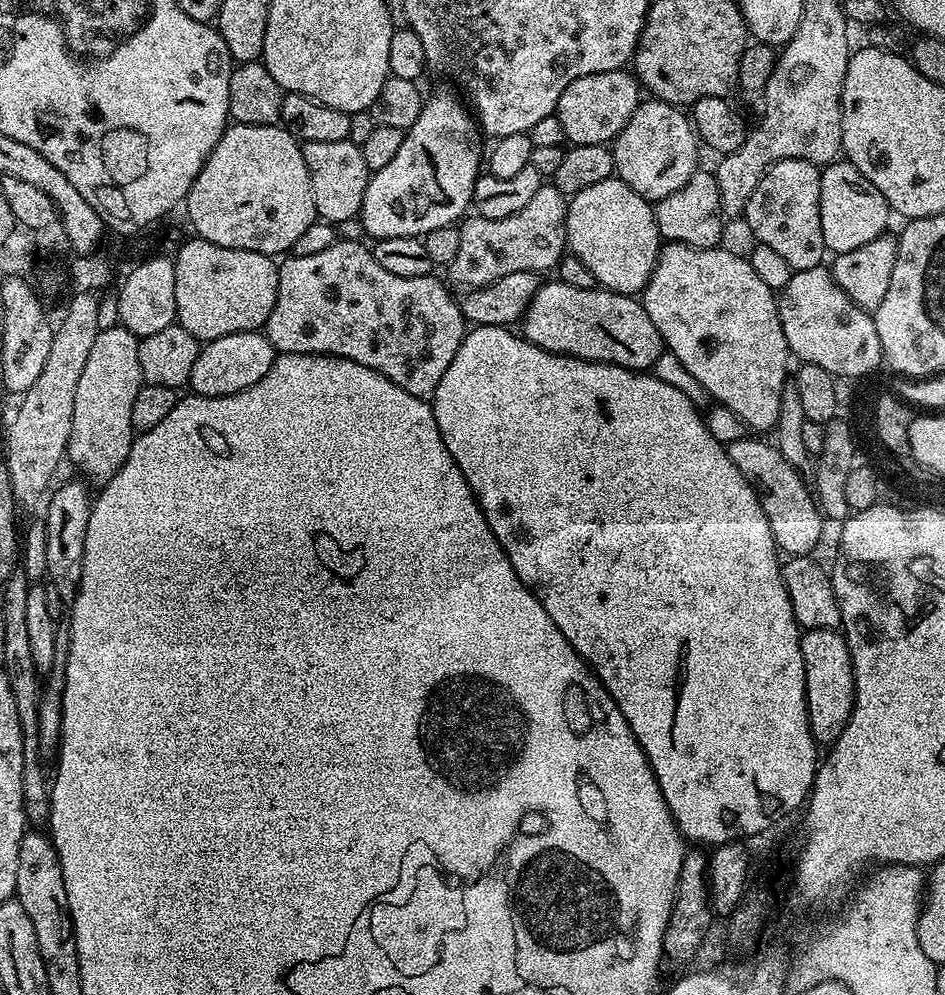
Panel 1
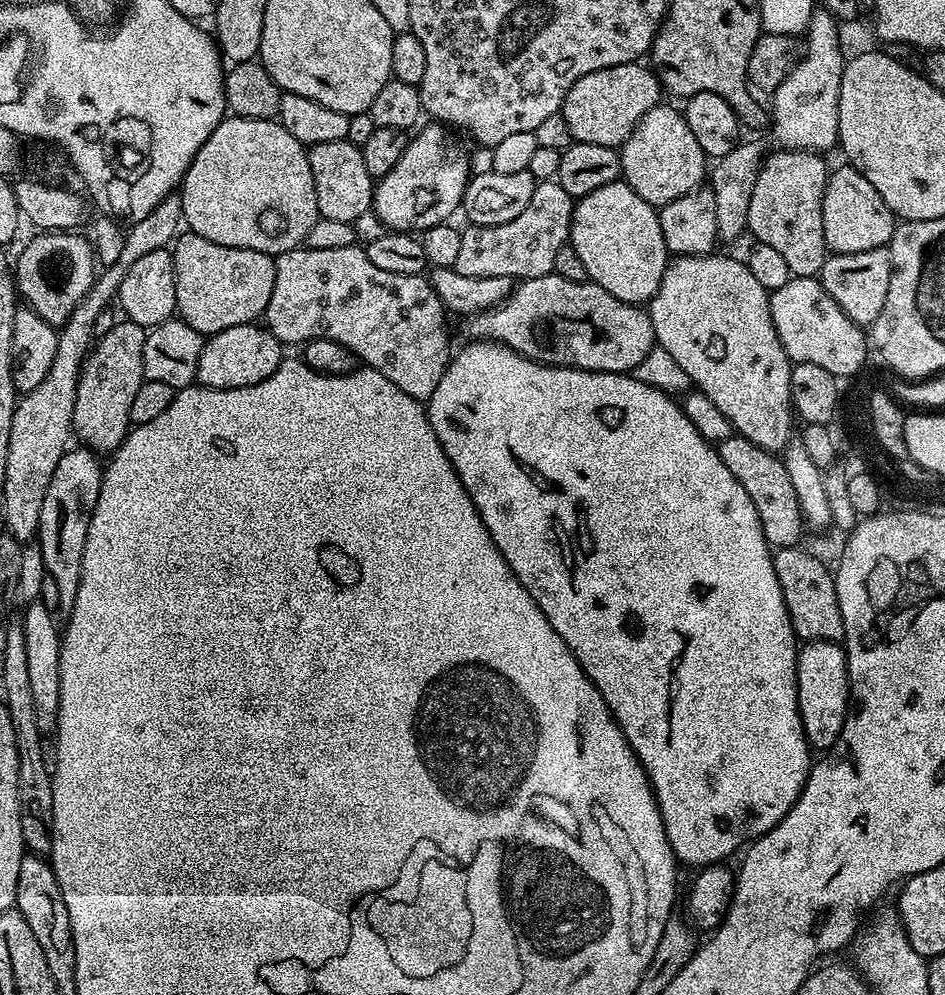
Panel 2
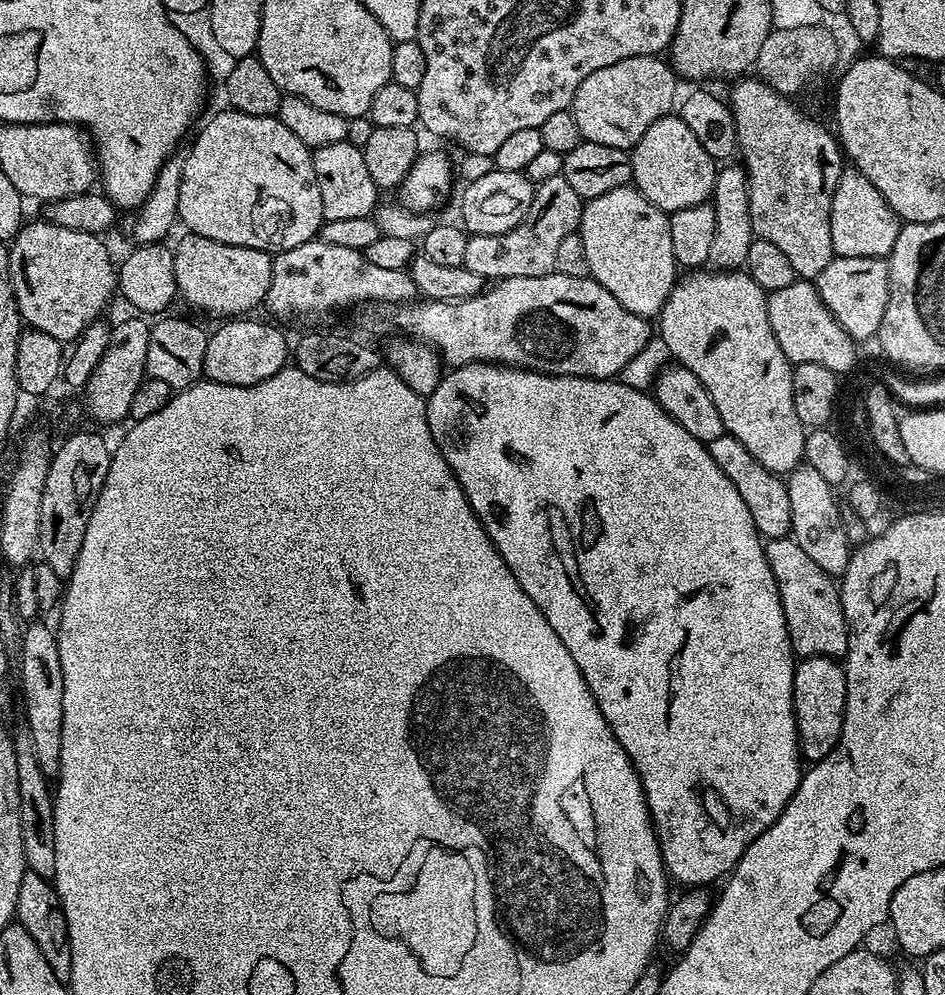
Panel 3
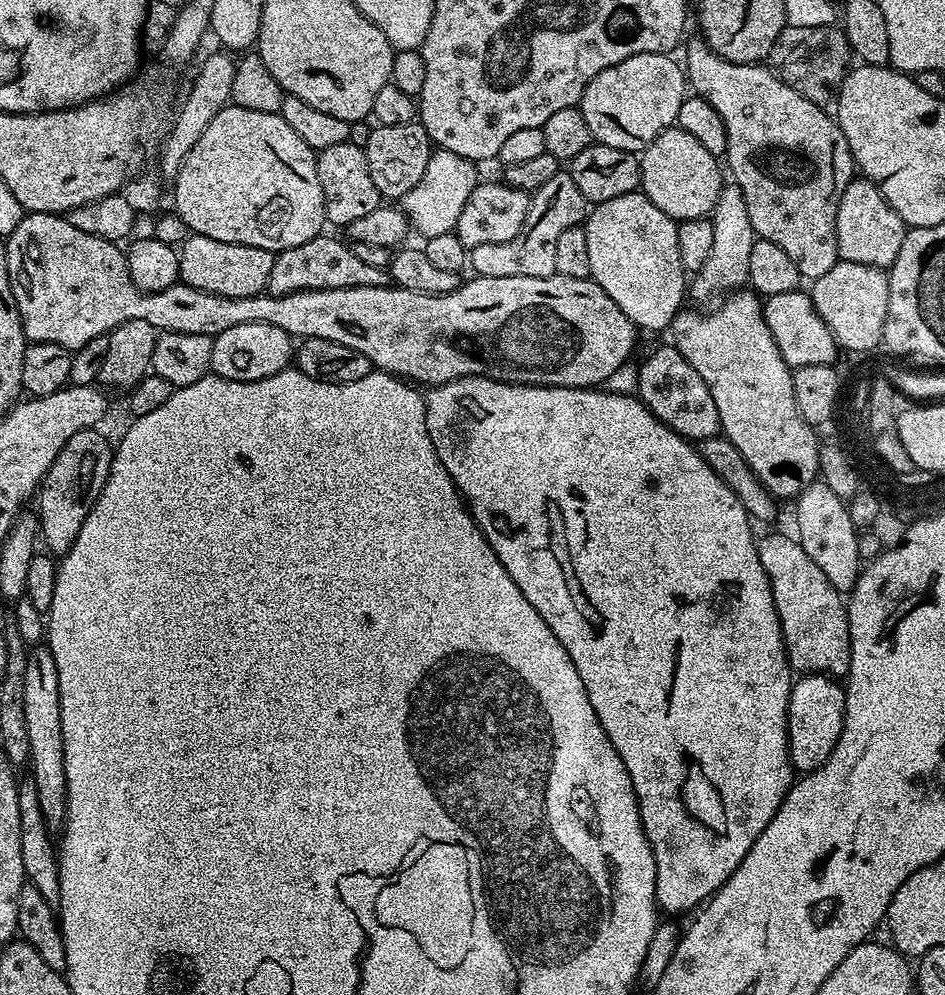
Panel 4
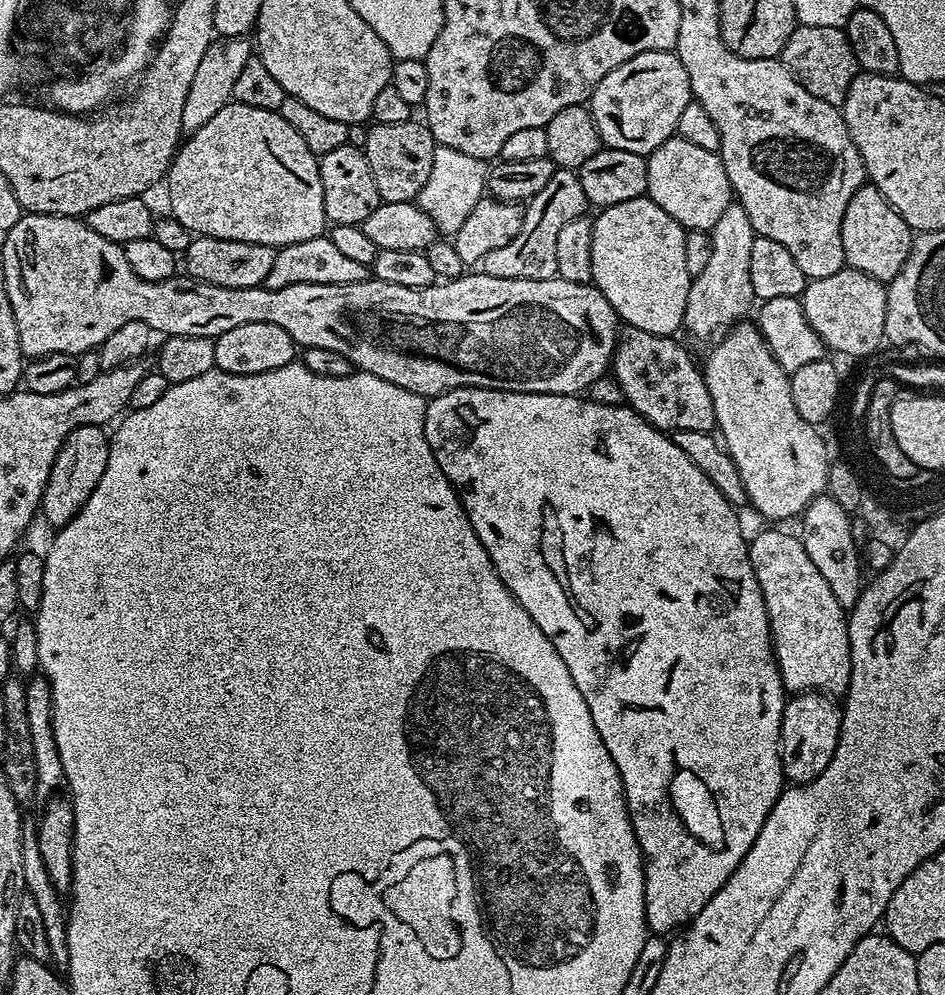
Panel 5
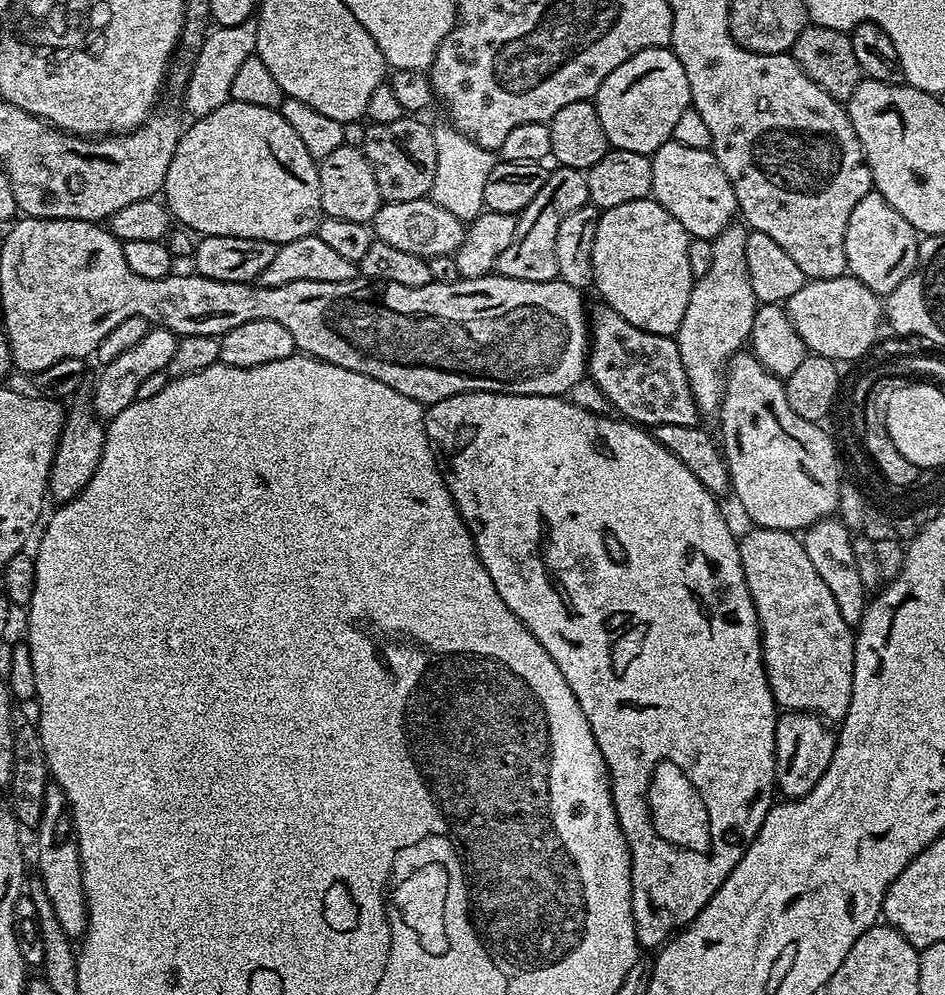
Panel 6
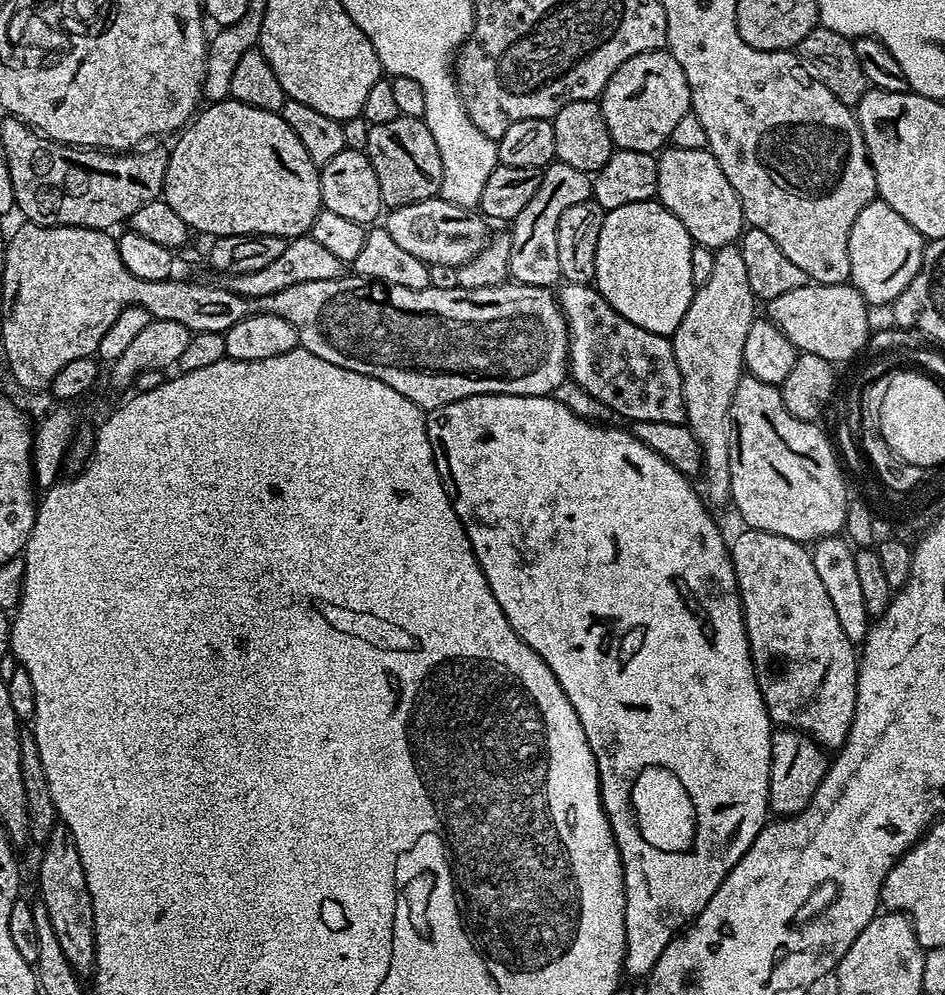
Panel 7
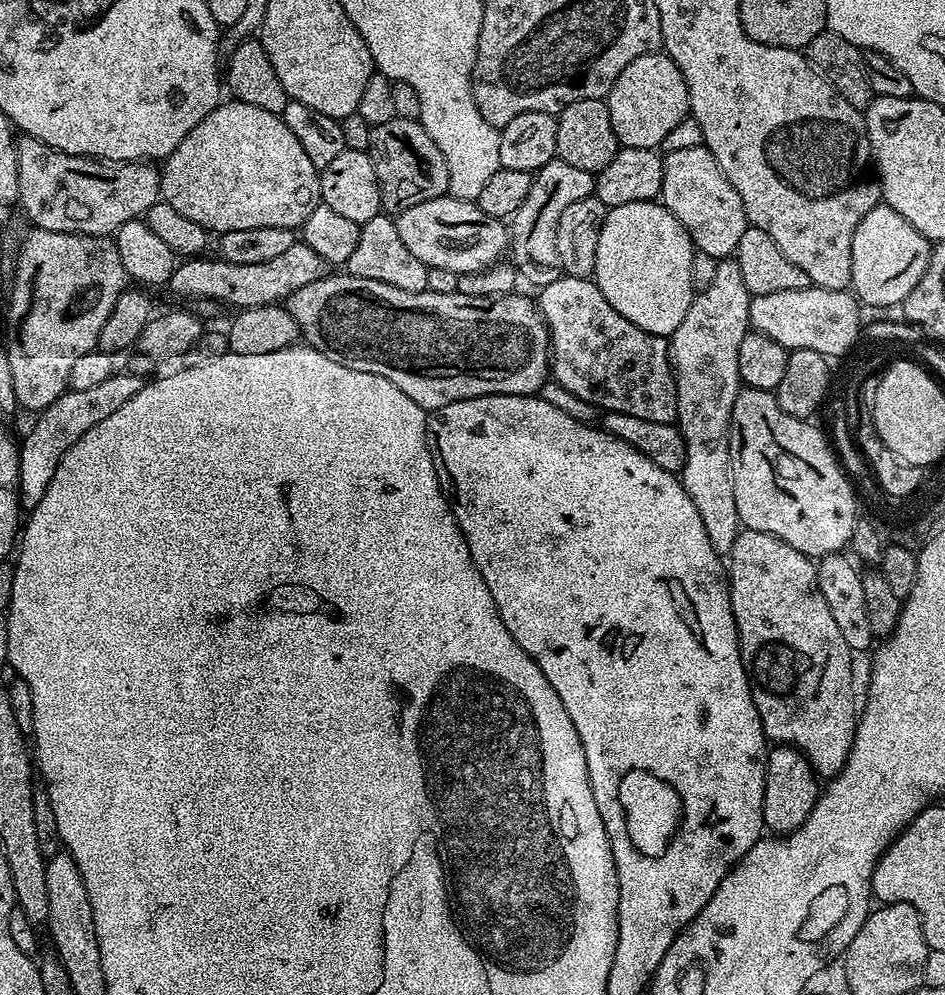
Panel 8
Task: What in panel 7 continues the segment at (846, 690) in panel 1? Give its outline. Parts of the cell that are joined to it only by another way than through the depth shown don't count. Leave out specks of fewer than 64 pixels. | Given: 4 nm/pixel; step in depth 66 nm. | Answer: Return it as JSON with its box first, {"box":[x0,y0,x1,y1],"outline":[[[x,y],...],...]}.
{"box":[769,728,830,817],"outline":[[[780,728],[772,734],[772,761],[770,762],[769,809],[777,817],[796,816],[814,798],[822,778],[828,772],[830,756],[812,736],[796,728]]]}

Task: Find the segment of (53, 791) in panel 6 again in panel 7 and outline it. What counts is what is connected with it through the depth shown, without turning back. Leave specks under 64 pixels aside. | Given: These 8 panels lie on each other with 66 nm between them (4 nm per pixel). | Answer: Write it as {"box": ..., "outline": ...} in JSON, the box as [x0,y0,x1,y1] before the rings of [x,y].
{"box":[36,826,96,978],"outline":[[[58,826],[50,834],[48,841],[42,845],[40,856],[40,873],[36,880],[40,883],[39,899],[44,901],[46,914],[50,914],[50,924],[54,926],[54,934],[66,954],[66,962],[81,978],[88,978],[96,971],[96,931],[94,930],[94,906],[90,898],[90,890],[86,886],[86,870],[82,870],[82,858],[78,858],[78,846],[74,846],[74,838],[68,835],[68,829]]]}

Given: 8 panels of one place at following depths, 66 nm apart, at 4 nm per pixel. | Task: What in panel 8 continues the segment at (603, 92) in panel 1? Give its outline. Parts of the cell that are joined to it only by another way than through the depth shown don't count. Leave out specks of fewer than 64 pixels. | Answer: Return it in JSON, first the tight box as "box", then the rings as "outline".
{"box":[606,51,689,149],"outline":[[[663,51],[634,58],[608,91],[606,103],[617,145],[625,148],[659,149],[674,126],[689,115],[688,87],[676,63]]]}

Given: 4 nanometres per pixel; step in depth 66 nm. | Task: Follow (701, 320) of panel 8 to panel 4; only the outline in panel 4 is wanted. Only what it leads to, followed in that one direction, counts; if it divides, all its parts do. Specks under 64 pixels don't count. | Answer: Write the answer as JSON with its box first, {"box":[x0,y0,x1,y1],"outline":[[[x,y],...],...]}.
{"box":[691,182,758,301],"outline":[[[735,182],[725,183],[710,219],[714,226],[714,242],[710,246],[710,258],[706,258],[699,272],[691,277],[691,299],[693,296],[696,300],[715,301],[748,284],[750,250],[758,237],[750,226],[750,214],[746,214],[746,198],[742,198],[742,190]]]}

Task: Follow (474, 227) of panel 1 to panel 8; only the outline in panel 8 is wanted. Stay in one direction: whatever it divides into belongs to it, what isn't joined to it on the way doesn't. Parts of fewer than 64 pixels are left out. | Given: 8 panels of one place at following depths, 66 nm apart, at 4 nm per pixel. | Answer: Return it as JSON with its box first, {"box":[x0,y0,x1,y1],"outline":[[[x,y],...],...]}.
{"box":[510,158,595,286],"outline":[[[558,158],[533,175],[526,202],[518,206],[516,215],[510,220],[510,260],[523,279],[525,276],[535,286],[543,286],[562,275],[558,262],[558,218],[562,218],[562,210],[566,210],[566,206],[578,202],[578,198],[593,195],[595,190],[593,173],[578,170],[578,166],[570,166],[570,162],[562,162]]]}

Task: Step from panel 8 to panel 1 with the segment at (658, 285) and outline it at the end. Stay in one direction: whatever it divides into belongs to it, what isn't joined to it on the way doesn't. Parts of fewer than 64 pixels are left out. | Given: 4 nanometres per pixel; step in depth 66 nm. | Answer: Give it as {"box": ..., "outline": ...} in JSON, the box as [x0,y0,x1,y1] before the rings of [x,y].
{"box":[566,178,662,297],"outline":[[[619,178],[603,180],[597,182],[595,186],[586,186],[586,190],[582,190],[578,195],[571,197],[568,200],[568,213],[566,214],[566,234],[568,235],[567,247],[570,249],[571,255],[578,257],[588,267],[590,274],[594,274],[597,285],[603,286],[610,292],[621,292],[624,296],[635,297],[637,294],[643,293],[645,286],[648,285],[648,279],[652,276],[656,259],[660,257],[662,237],[656,225],[656,213],[653,205],[649,201],[643,200],[634,190],[630,190],[630,186],[626,186],[626,182],[622,182]]]}

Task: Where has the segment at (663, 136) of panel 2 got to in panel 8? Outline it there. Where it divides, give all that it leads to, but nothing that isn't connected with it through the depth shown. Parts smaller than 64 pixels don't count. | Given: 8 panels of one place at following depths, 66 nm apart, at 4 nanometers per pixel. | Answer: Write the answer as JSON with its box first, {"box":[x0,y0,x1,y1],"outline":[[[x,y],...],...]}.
{"box":[659,146,750,262],"outline":[[[693,146],[667,153],[663,161],[659,199],[670,210],[670,214],[682,222],[695,251],[710,254],[717,262],[731,257],[750,225],[742,198],[738,198],[738,190],[730,186],[730,178],[722,174],[722,166],[718,166],[714,154],[703,146]]]}

